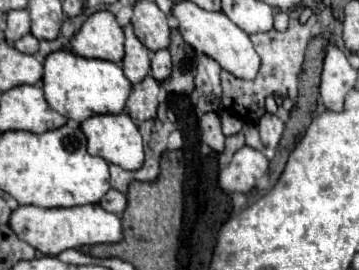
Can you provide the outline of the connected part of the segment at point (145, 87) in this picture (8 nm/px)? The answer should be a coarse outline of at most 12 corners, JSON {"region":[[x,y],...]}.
{"region":[[153,77],[133,85],[125,111],[135,121],[155,119],[161,85]]}

